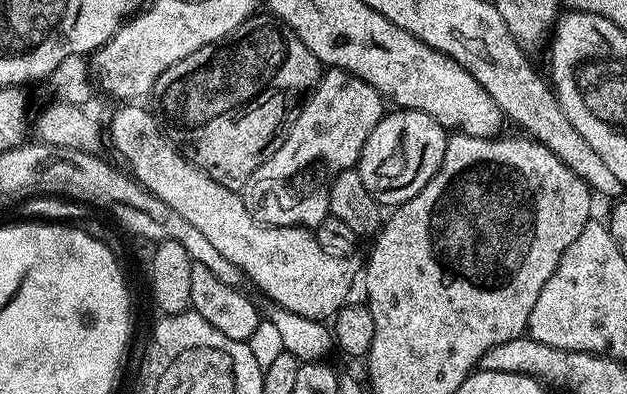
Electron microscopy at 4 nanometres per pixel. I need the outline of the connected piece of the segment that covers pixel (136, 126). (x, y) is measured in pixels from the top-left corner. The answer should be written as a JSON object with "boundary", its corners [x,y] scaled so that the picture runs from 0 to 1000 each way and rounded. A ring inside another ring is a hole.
{"boundary":[[[199,261],[193,279],[180,297],[180,310],[171,317],[171,338],[180,345],[180,363],[187,373],[188,383],[203,404],[204,414],[212,424],[209,426],[211,447],[217,449],[223,459],[225,472],[230,475],[236,490],[246,490],[254,505],[260,505],[260,515],[266,515],[266,525],[276,528],[279,536],[285,536],[285,546],[292,546],[292,556],[298,556],[298,566],[306,566],[308,574],[317,576],[317,586],[329,602],[333,614],[343,624],[349,637],[349,647],[356,647],[356,657],[362,657],[378,683],[380,695],[399,703],[400,711],[410,721],[408,741],[418,746],[443,772],[445,779],[456,782],[458,789],[469,792],[470,799],[486,802],[490,810],[517,817],[520,810],[530,810],[537,802],[542,784],[553,772],[558,761],[557,731],[563,723],[563,683],[549,662],[549,650],[539,647],[536,640],[520,640],[517,627],[506,614],[504,599],[491,579],[477,571],[416,571],[411,561],[404,558],[404,548],[394,536],[394,525],[388,515],[383,487],[356,475],[349,464],[343,464],[343,454],[337,454],[325,439],[316,419],[309,419],[293,386],[265,340],[260,335],[258,320],[254,315],[252,299],[244,297],[230,277],[230,264],[225,261]]]}

